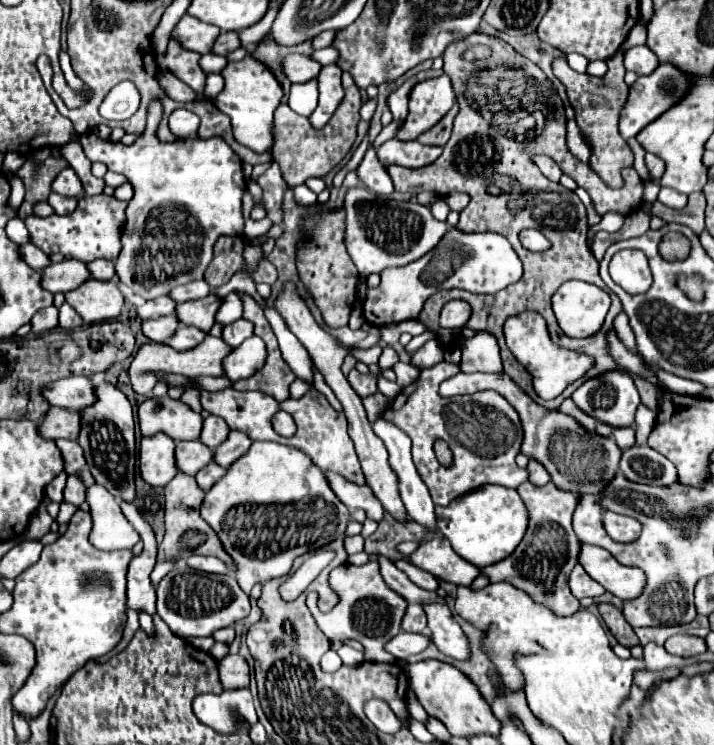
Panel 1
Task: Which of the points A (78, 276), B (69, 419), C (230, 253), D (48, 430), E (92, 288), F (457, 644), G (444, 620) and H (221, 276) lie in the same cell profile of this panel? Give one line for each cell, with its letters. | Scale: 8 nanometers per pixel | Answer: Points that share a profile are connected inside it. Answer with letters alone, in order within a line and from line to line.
A
B D
C H
E
F G

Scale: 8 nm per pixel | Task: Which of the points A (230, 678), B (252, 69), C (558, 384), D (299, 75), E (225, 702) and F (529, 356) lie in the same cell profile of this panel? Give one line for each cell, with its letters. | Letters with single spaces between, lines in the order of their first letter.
A
B
C F
D
E

